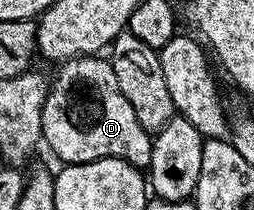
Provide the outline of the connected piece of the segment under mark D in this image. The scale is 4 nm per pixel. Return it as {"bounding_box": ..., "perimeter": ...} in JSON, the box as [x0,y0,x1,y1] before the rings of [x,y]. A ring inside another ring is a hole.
{"bounding_box":[42,55,153,169],"perimeter":[[[81,55],[59,64],[60,72],[51,80],[48,96],[42,109],[42,139],[61,160],[61,164],[89,163],[99,159],[121,159],[130,165],[147,169],[152,156],[153,136],[142,125],[138,125],[138,117],[134,117],[134,109],[130,109],[130,101],[122,97],[122,89],[118,89],[118,77],[114,77],[114,69],[107,58],[96,55]]]}

